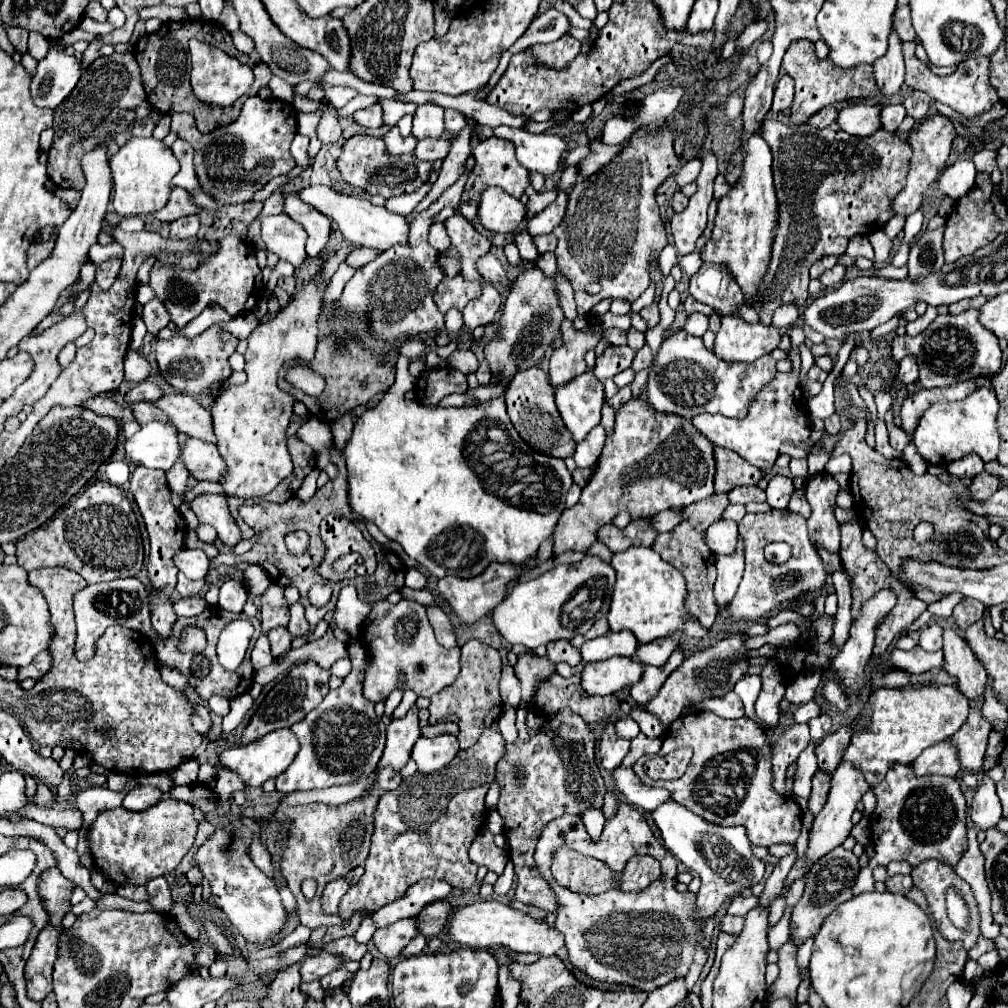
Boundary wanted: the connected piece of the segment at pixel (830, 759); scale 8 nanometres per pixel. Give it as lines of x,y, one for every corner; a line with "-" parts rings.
841,726
837,732
827,734
815,749
819,768
823,768
825,772
833,772
839,766
843,758
843,748
847,748
849,740
851,740
849,726

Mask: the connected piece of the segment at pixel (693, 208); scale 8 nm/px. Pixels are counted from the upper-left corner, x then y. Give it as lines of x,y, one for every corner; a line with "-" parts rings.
708,153
701,160
702,168
697,178
695,196
689,198
683,212
673,214
670,220
675,248
681,256
695,252
695,242
707,226
707,206
713,200
714,179
719,173
718,160
714,154

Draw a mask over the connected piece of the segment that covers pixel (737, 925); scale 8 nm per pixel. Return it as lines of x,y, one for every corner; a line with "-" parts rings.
725,914
721,918
721,922
719,922
719,928
721,928
721,932
739,936
739,932
743,930
743,916
729,916
729,914

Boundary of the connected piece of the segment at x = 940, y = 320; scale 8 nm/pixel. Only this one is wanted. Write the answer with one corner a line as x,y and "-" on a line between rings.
965,310
957,316
937,316
931,326
917,336
895,336
893,340
893,358
895,362
903,356
915,354
919,360
919,382
925,388
951,386
965,380
975,380
979,376
997,374
1003,358
1001,348
991,332
979,324
977,310

